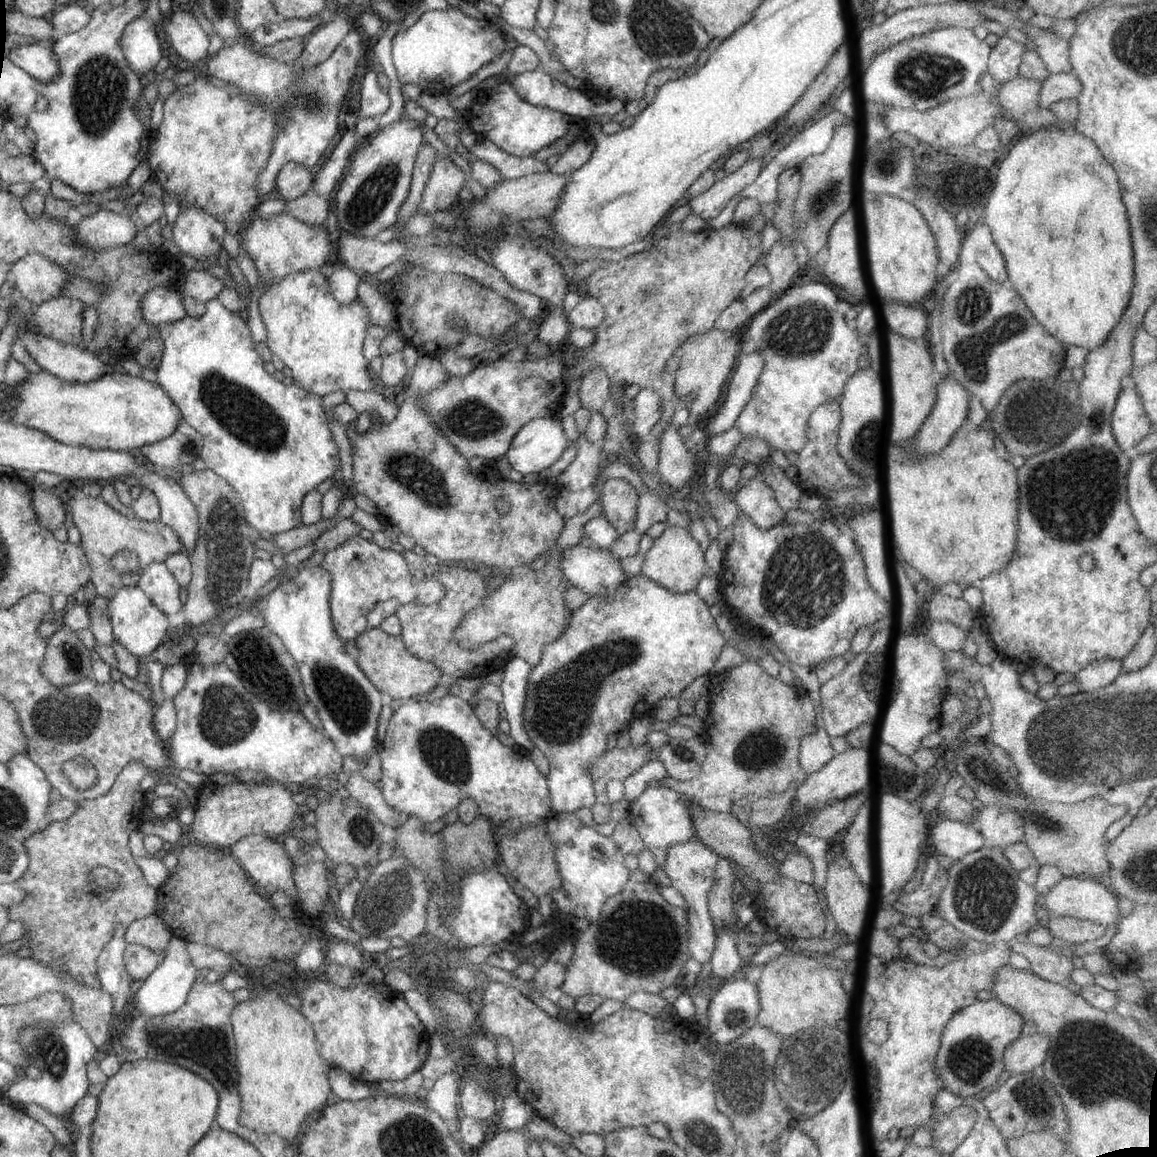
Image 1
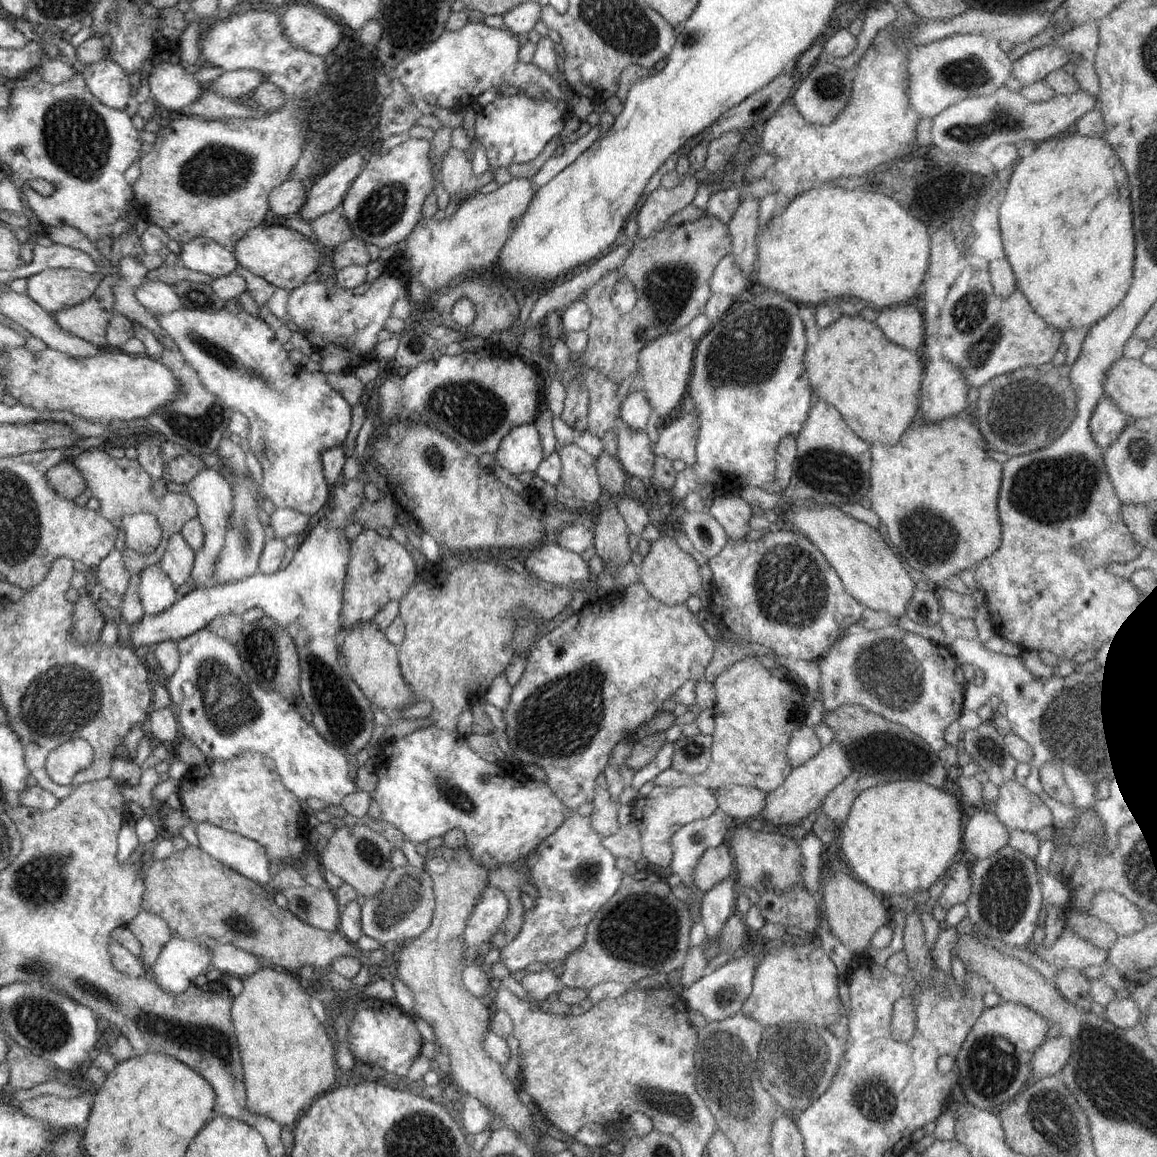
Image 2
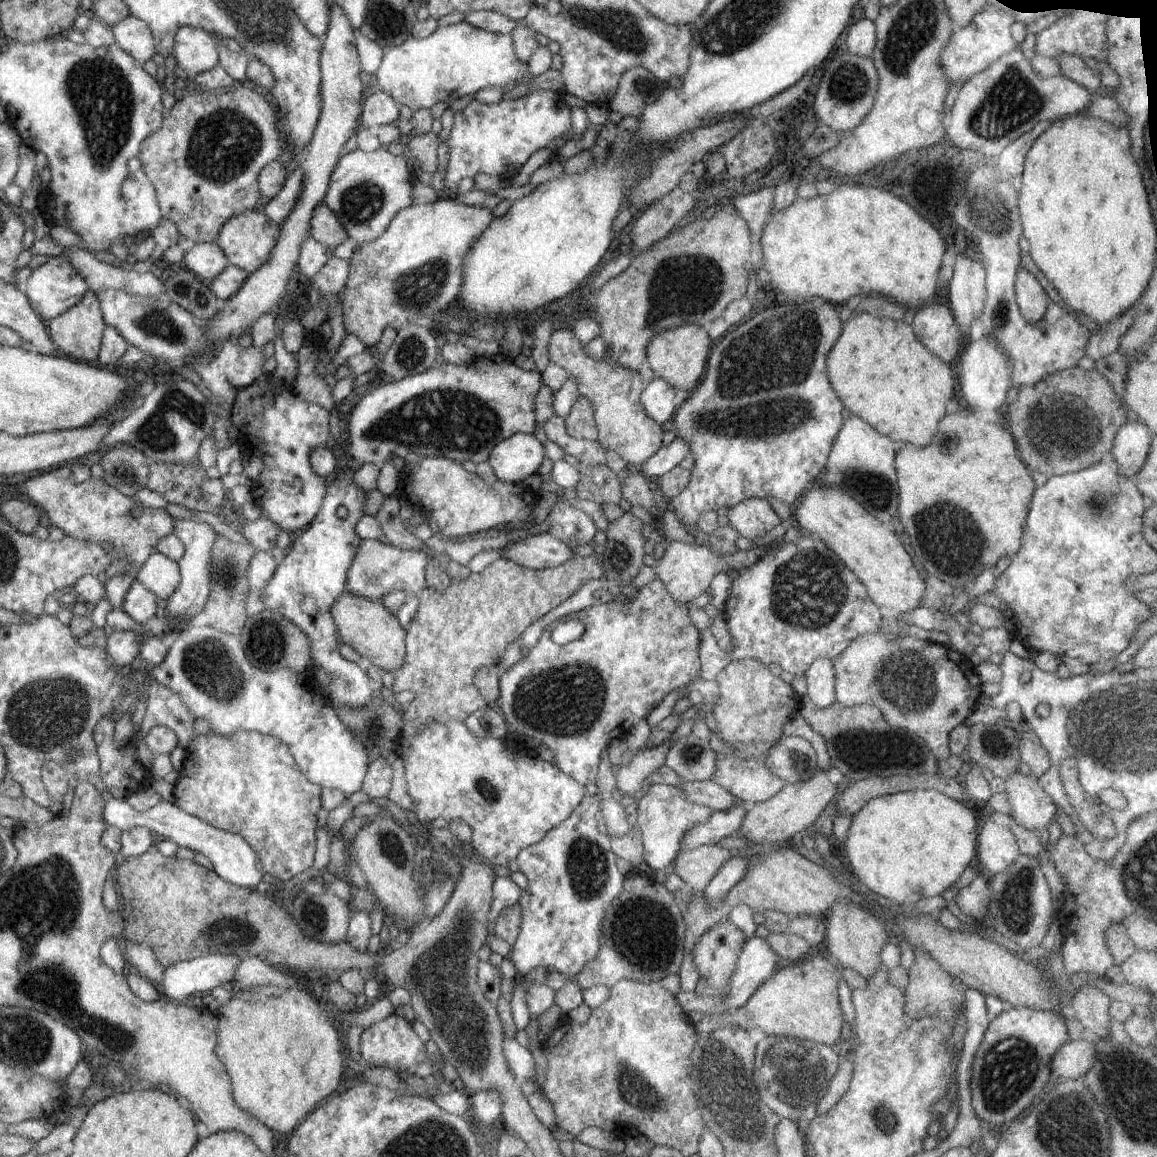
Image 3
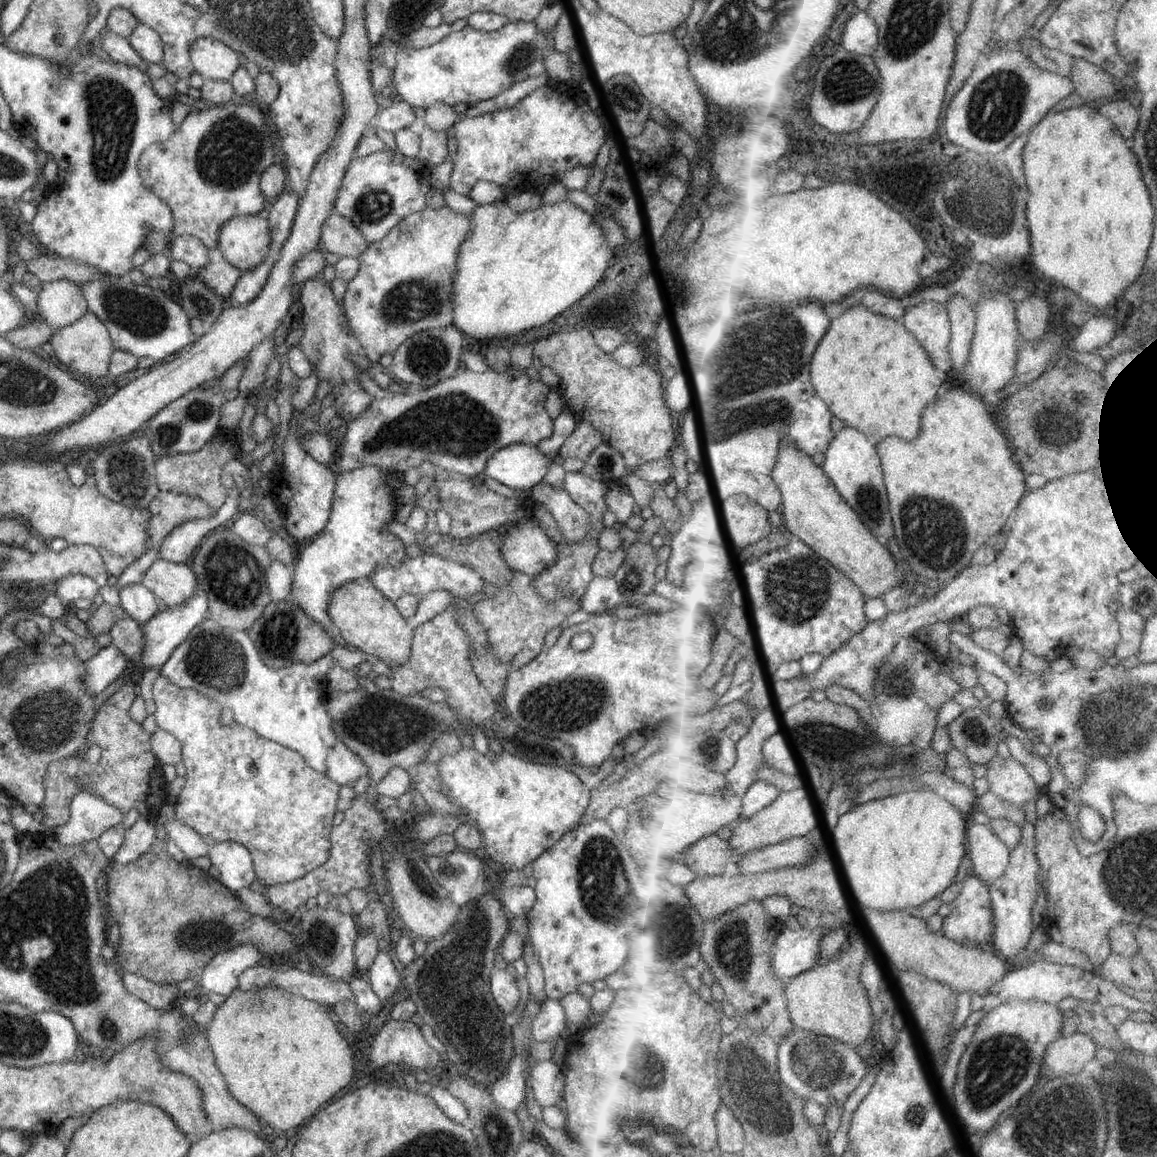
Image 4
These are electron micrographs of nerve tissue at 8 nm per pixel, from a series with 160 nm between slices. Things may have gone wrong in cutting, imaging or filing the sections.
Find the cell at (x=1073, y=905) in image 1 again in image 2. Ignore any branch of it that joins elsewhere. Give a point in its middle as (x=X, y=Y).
(x=1125, y=918)

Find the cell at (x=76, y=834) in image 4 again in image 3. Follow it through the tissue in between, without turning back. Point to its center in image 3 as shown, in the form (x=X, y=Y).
(x=233, y=859)

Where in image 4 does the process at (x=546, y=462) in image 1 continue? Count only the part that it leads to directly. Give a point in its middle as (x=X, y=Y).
(x=522, y=467)

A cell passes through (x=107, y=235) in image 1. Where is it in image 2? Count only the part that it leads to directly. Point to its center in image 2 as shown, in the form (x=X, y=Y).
(x=58, y=257)

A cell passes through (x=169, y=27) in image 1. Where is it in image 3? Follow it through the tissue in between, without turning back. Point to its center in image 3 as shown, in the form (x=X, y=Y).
(x=196, y=51)

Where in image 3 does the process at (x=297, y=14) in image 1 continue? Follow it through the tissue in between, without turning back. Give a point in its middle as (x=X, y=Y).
(x=312, y=7)

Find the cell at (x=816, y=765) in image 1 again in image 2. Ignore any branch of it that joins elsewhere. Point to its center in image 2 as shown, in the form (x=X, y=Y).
(x=804, y=745)

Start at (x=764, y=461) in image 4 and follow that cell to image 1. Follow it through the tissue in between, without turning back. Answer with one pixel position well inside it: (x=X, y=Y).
(x=809, y=352)

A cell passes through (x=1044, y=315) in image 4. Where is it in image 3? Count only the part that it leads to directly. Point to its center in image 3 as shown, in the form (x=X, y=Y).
(x=1033, y=301)

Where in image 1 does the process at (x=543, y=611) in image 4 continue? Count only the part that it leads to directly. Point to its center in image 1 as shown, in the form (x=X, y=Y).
(x=429, y=631)

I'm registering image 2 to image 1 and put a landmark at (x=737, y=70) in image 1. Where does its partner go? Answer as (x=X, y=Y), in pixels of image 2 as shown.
(x=695, y=60)

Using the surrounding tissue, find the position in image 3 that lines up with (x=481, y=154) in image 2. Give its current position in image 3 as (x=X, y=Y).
(x=459, y=152)

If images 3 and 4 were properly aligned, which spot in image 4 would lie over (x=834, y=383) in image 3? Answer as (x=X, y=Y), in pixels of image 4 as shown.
(x=821, y=382)

